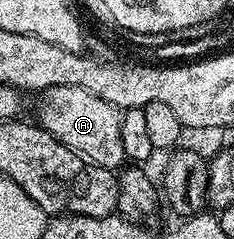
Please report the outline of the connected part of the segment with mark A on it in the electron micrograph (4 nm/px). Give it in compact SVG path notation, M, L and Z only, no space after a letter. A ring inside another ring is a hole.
M48 87L38 96L39 126L45 128L61 145L73 149L82 159L88 159L93 165L103 167L106 171L115 171L122 168L125 163L125 148L121 143L121 111L109 101L97 97L85 87Z

